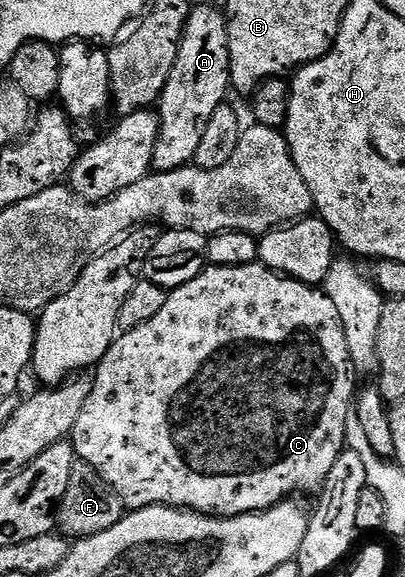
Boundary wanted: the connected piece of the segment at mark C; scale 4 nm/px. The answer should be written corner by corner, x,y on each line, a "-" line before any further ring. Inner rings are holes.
259,262
247,264
246,266
238,266
237,268
209,266
198,274
198,278
194,278
182,286
171,289
168,293
166,306
162,306
162,311
155,318
150,318
150,322
142,322
142,326
121,331
117,335
116,342
112,345
112,351
108,353
108,357
105,360
100,361
98,367
95,369
90,398
86,398
86,406
82,406
82,414
78,414
78,422
72,427
70,443
76,449
77,457
89,464
104,479
105,484
123,500
125,509
128,510
167,506
199,512
206,516
245,516
251,512
264,512
267,508
273,508
275,504
283,504
289,498
295,497
292,496
295,492
319,493
324,487
325,480
328,479
330,470
334,470
334,462
332,460
332,398
336,396
336,392
349,392
353,397
358,392
356,380
352,377
352,368
347,362
348,356
344,352
347,348
350,348
349,341
345,338
344,323
340,316
336,314
334,302
328,297
327,292
321,290
319,287
311,284
303,284
297,280
290,280
287,276
281,276
280,273
264,267

